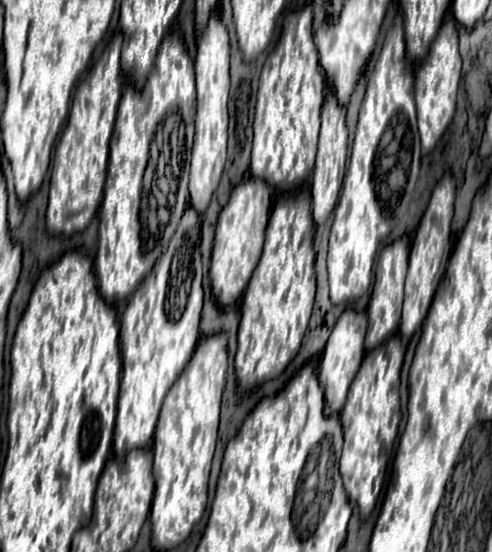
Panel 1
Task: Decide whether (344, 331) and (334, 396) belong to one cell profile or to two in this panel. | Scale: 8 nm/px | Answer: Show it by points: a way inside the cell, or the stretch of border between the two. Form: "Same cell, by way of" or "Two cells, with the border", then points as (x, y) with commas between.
Same cell, by way of (338, 369)

